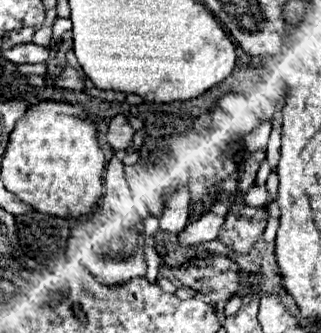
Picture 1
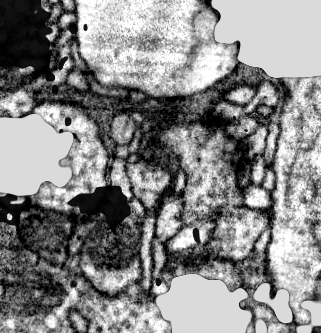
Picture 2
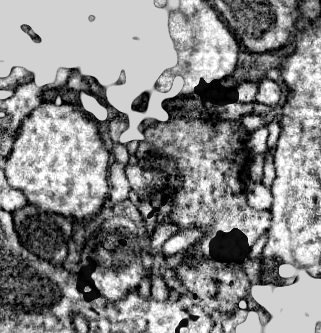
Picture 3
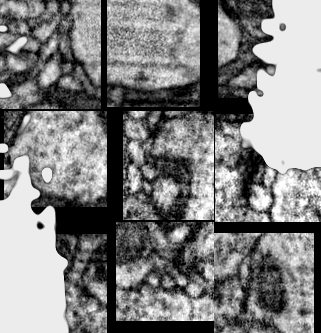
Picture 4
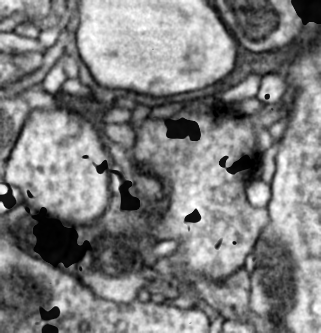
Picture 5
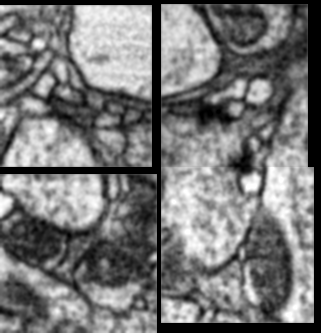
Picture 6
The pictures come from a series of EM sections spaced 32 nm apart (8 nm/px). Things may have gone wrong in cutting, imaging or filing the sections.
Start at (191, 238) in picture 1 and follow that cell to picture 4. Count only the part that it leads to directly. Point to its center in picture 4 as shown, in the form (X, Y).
(178, 234)

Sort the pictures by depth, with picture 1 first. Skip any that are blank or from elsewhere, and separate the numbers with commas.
1, 2, 3, 4, 5, 6

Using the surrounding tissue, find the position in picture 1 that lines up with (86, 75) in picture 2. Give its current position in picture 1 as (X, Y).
(82, 79)

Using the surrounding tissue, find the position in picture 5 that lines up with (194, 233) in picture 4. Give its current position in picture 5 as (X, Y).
(185, 246)

